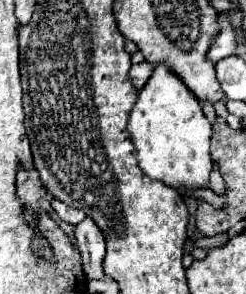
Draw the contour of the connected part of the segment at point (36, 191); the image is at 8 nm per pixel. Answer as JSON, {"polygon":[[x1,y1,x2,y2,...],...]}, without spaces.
{"polygon":[[19,170,17,194,19,194,19,200,23,200,25,204,25,218,31,224,35,224,35,216,33,216,35,210,51,210,49,204,53,200,53,194,41,184,37,170,31,170,31,172]]}

